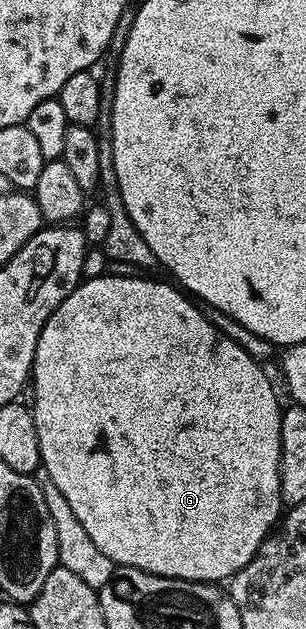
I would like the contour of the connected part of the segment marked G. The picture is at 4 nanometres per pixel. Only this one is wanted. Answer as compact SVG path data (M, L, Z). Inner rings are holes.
M106 274L103 278L89 278L79 282L78 287L54 309L52 316L48 316L48 320L40 332L40 340L36 344L32 371L32 390L34 386L32 413L36 424L36 436L40 444L41 469L46 470L48 476L52 476L52 484L56 484L56 488L60 488L64 500L68 500L68 508L72 508L72 512L76 512L76 520L80 520L80 524L84 524L84 532L88 532L88 536L92 536L96 548L100 548L100 552L104 552L104 556L108 556L117 565L140 568L149 574L165 578L179 578L185 582L225 583L233 578L236 572L240 572L240 568L244 568L244 564L248 564L248 560L252 560L252 556L258 554L260 544L278 525L284 513L284 503L280 496L280 420L283 407L278 406L278 394L274 391L269 376L262 371L265 370L263 363L244 348L240 348L240 344L236 344L236 340L224 336L224 332L217 330L211 324L207 311L197 301L187 297L177 285L171 284L169 281L166 281L167 283L157 282L154 278L125 278L122 274Z

